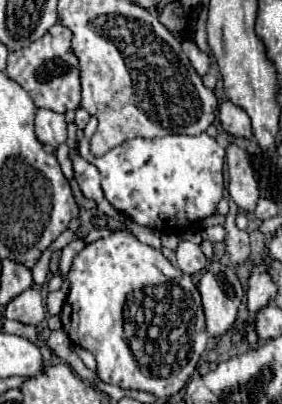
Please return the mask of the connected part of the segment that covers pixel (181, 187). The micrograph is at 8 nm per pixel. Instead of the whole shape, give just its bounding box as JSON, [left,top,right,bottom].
[80,116,224,234]

